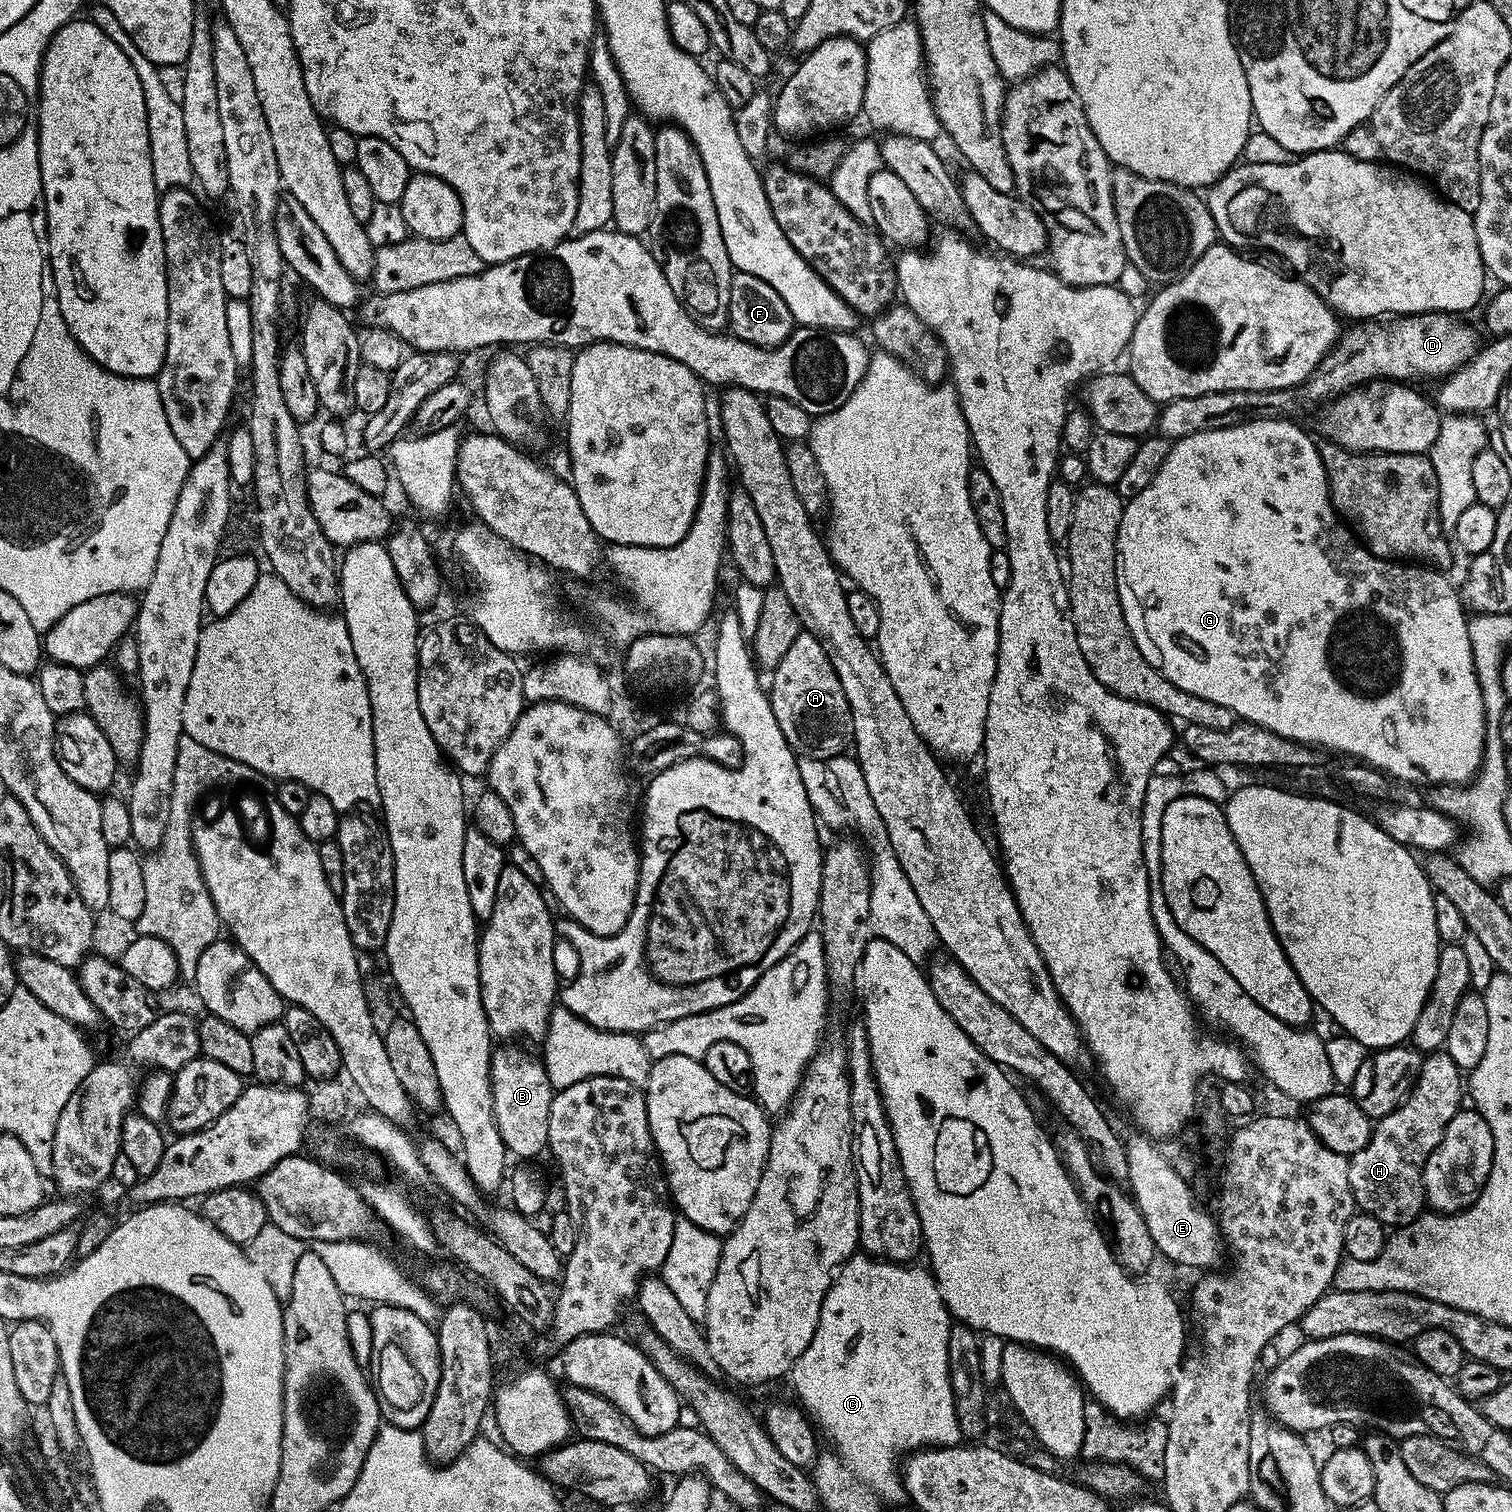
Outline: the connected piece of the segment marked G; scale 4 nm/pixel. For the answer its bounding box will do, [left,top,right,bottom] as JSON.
[1116,420,1486,786]

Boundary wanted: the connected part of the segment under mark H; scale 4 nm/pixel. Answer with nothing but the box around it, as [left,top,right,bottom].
[1348,1050,1466,1226]

